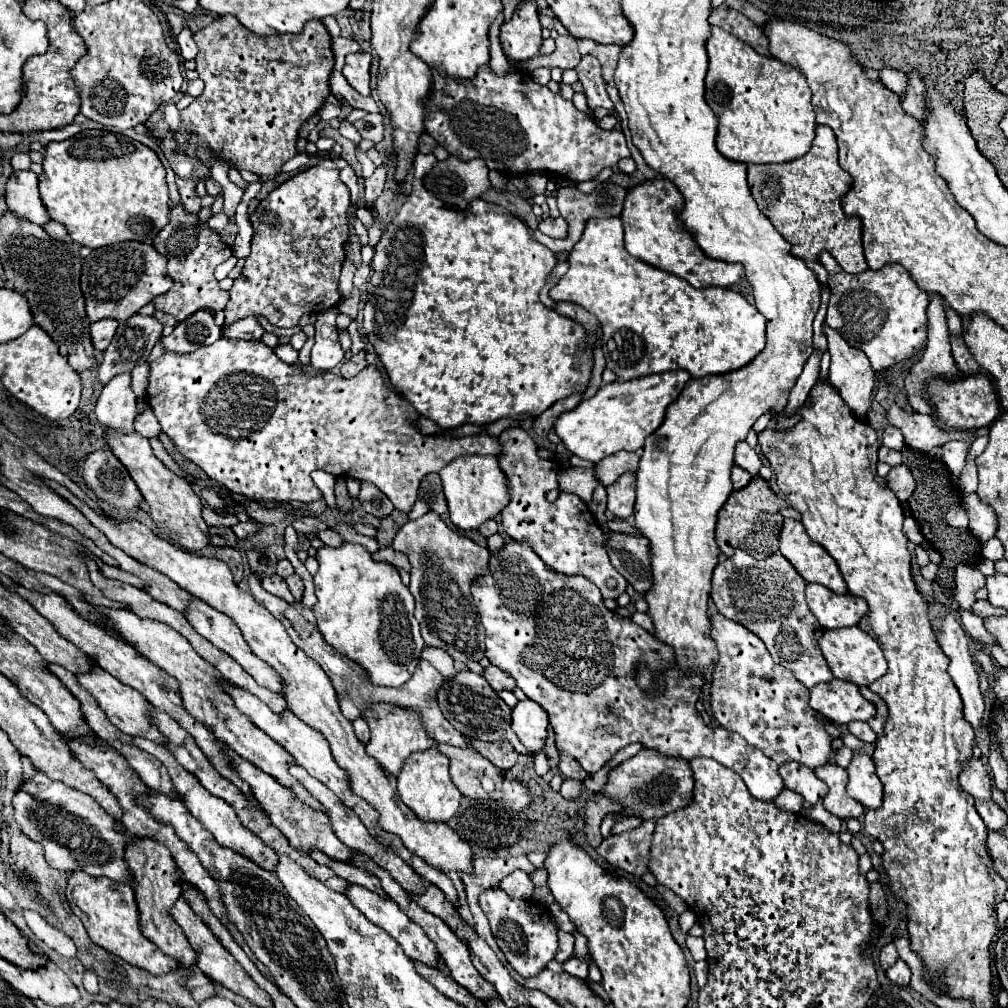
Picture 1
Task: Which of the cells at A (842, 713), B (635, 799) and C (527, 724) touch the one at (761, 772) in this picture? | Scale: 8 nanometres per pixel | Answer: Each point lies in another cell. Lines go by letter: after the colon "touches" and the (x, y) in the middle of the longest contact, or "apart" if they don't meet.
A: apart
B: touches (666, 755)
C: touches (541, 707)

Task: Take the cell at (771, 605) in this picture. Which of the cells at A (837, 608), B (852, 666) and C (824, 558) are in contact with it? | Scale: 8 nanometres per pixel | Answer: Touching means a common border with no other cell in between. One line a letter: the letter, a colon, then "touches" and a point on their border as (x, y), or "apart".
A: touches (809, 609)
B: touches (823, 656)
C: touches (793, 566)

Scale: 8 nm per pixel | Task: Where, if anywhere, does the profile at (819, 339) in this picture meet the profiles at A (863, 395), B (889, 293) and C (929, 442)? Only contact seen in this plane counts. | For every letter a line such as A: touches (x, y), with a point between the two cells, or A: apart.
A: touches (825, 336)
B: touches (827, 304)
C: apart

